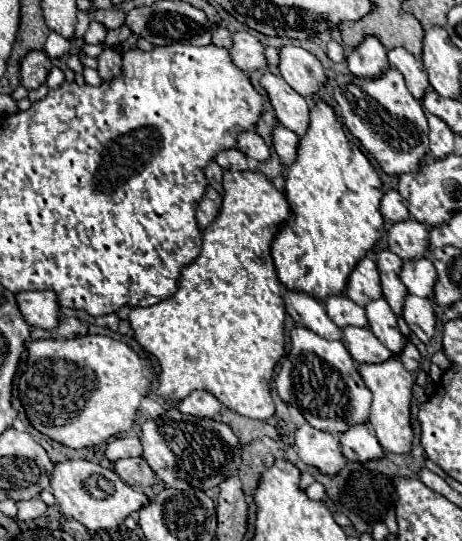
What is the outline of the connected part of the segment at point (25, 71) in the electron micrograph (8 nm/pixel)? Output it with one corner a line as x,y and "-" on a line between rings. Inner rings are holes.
43,50
29,52
21,62
21,82
23,82
23,86
27,90
39,88
41,84
45,84
51,68
53,68
53,64

